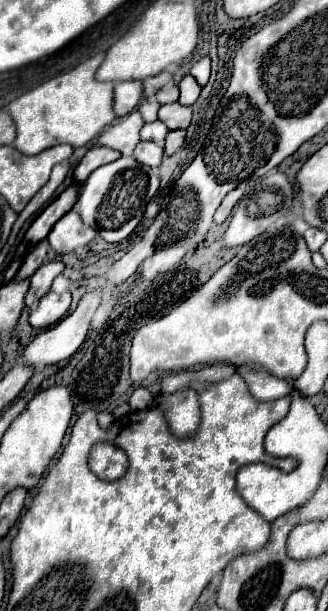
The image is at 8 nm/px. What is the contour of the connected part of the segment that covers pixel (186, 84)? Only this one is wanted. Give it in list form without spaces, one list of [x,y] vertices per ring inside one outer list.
[[[186,75],[182,77],[180,81],[180,103],[182,105],[192,105],[200,95],[200,85],[196,83],[196,79],[192,75]]]

